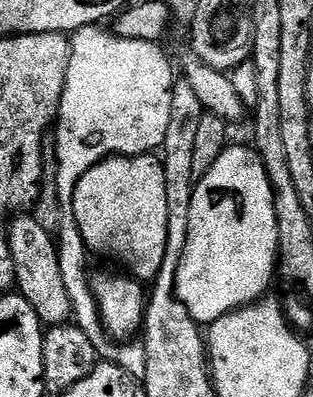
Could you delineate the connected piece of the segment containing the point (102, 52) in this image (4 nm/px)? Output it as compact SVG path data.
M100 25L85 26L83 29L76 31L72 35L69 44L69 67L65 70L65 91L61 97L61 107L57 109L57 117L55 119L55 134L57 130L57 155L55 155L55 161L57 164L57 198L62 204L60 225L55 231L55 241L57 243L57 259L59 260L59 272L63 278L63 285L67 288L67 296L71 300L71 312L73 313L72 321L86 334L87 340L91 340L91 344L95 344L98 355L104 361L114 362L119 368L123 368L131 377L141 380L144 379L147 372L147 356L145 355L144 345L137 344L137 346L129 346L133 344L118 344L114 339L110 338L107 331L105 331L105 325L101 323L101 317L99 316L99 308L97 307L97 301L95 296L91 292L91 284L89 283L91 277L91 269L89 270L89 262L87 257L87 251L85 248L85 241L83 236L79 232L77 222L73 219L73 211L69 209L73 205L73 193L75 188L79 184L79 180L90 170L95 164L99 164L103 159L110 156L124 156L127 154L147 154L150 152L160 151L163 140L167 136L167 120L169 119L169 113L171 112L171 96L173 95L173 88L175 85L175 77L169 71L169 58L160 49L162 48L156 42L144 42L143 40L127 40L126 38L120 38L118 34L110 32L108 29L102 28Z

